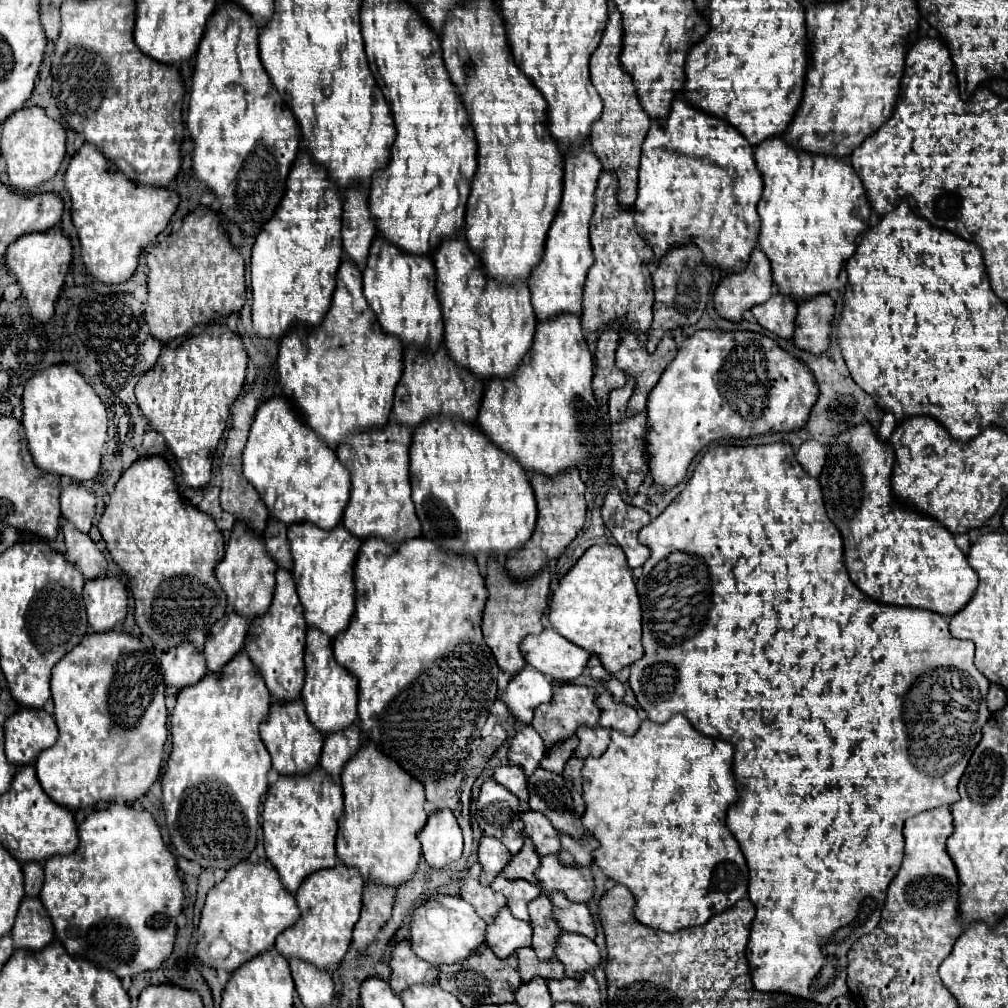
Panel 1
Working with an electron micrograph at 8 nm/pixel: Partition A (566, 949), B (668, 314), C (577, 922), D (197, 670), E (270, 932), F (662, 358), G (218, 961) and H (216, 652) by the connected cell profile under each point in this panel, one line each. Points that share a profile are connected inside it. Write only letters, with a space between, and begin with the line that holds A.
A
B
C
D
E G
F
H

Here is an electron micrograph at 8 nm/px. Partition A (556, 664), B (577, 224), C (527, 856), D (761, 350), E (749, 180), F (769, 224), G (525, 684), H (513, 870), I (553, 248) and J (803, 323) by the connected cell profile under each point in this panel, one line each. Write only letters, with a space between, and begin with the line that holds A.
A
B I
C H
D
E
F
G
J

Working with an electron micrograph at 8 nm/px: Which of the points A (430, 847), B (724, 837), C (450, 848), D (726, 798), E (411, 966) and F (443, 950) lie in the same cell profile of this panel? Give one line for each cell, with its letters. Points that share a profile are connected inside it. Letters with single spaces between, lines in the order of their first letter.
A C
B D
E
F

